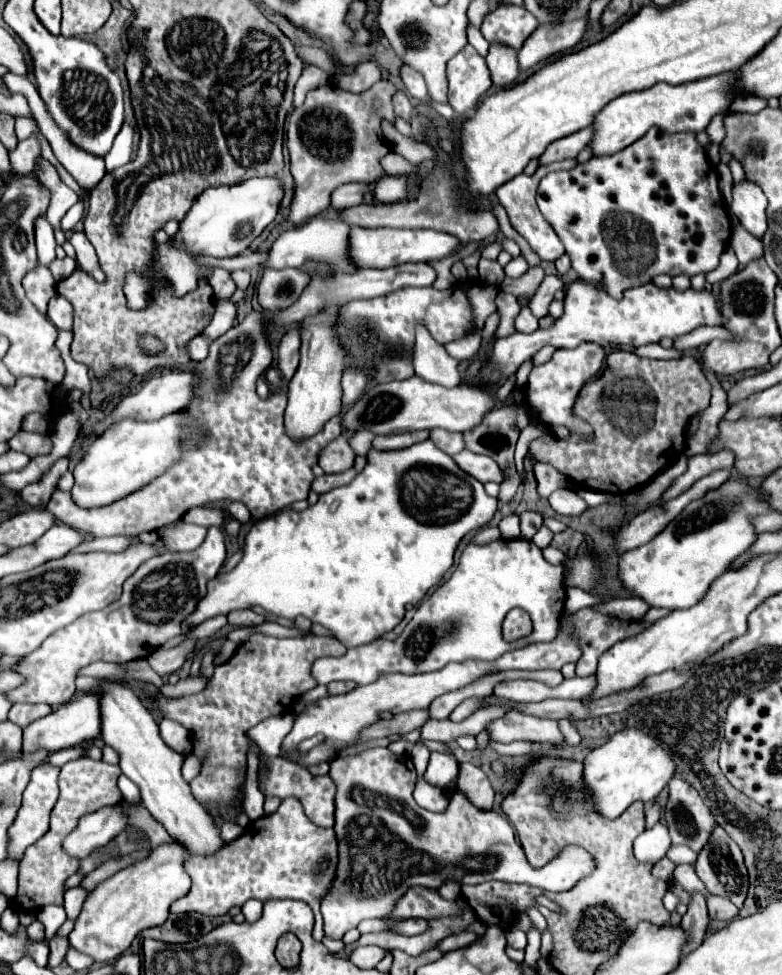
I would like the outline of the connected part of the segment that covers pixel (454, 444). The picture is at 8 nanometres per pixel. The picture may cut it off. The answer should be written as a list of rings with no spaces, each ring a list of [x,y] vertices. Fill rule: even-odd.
[[[432,430],[430,432],[430,440],[440,448],[444,450],[446,454],[454,456],[458,452],[462,452],[466,448],[466,442],[464,442],[464,436],[458,434],[458,432],[448,432],[448,430]]]

